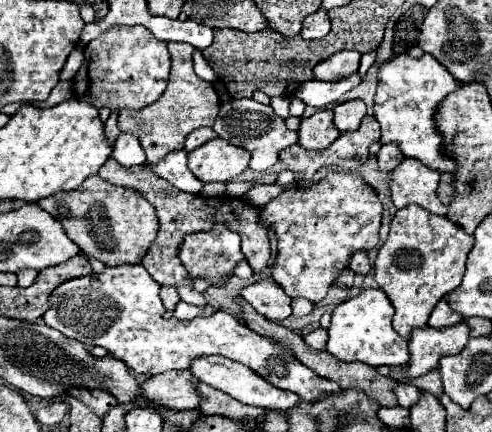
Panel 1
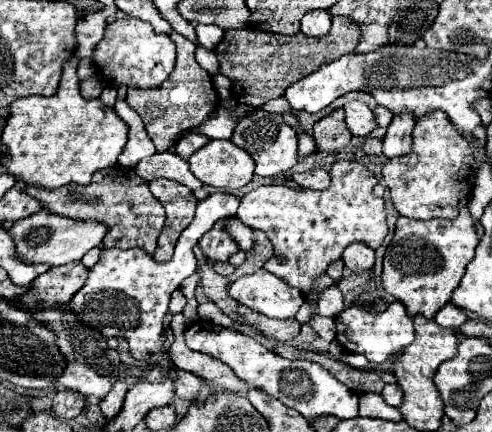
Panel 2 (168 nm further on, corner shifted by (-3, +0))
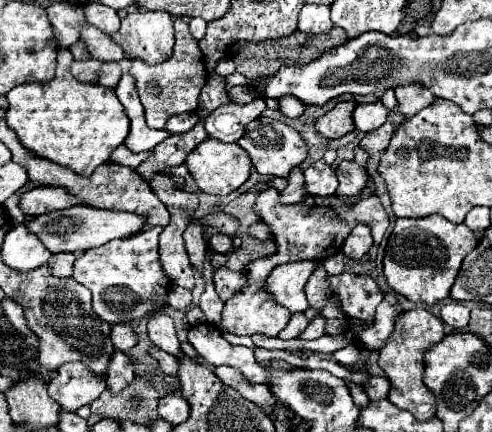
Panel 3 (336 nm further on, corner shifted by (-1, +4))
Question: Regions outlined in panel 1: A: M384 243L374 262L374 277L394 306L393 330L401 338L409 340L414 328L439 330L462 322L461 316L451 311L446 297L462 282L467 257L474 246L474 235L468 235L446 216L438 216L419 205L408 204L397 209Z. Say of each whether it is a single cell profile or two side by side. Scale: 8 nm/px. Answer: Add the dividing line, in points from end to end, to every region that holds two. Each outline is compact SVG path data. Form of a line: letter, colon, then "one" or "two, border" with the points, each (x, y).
A: two, border (445, 299), (442, 298), (432, 308), (427, 318), (427, 326)

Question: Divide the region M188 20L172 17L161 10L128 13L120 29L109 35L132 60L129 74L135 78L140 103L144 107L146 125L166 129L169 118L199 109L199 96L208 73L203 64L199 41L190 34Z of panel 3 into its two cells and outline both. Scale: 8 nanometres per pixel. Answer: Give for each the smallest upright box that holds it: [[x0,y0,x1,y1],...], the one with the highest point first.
[[109,9,175,65],[129,19,208,129]]

